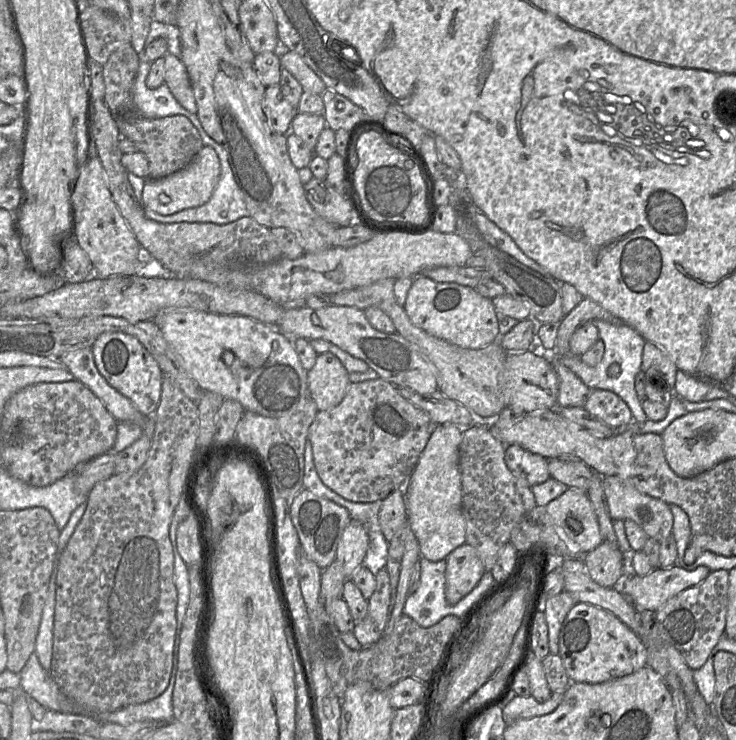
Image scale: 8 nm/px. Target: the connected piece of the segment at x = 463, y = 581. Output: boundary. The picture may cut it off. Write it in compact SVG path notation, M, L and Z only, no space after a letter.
M468 543L454 549L446 562L445 596L454 605L477 586L486 570L475 548Z

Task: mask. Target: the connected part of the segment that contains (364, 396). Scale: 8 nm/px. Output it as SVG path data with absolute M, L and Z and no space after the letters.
M377 378L375 380L350 384L345 397L339 405L327 411L318 411L308 430L308 441L310 441L312 445L313 460L317 473L327 487L349 501L373 503L382 502L391 492L397 489L407 477L411 476L422 451L436 427L437 424L432 421L424 411L401 397L394 385L381 378Z

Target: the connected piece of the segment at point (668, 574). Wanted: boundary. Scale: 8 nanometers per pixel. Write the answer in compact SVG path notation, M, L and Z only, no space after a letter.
M673 565L664 569L655 568L646 576L639 576L630 570L618 588L637 610L656 612L670 598L699 585L710 571L706 566L698 566L693 571L688 571Z

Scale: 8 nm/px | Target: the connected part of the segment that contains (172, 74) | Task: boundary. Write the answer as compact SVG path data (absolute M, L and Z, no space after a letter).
M166 53L164 56L164 80L180 105L197 114L197 105L187 69L181 58Z

